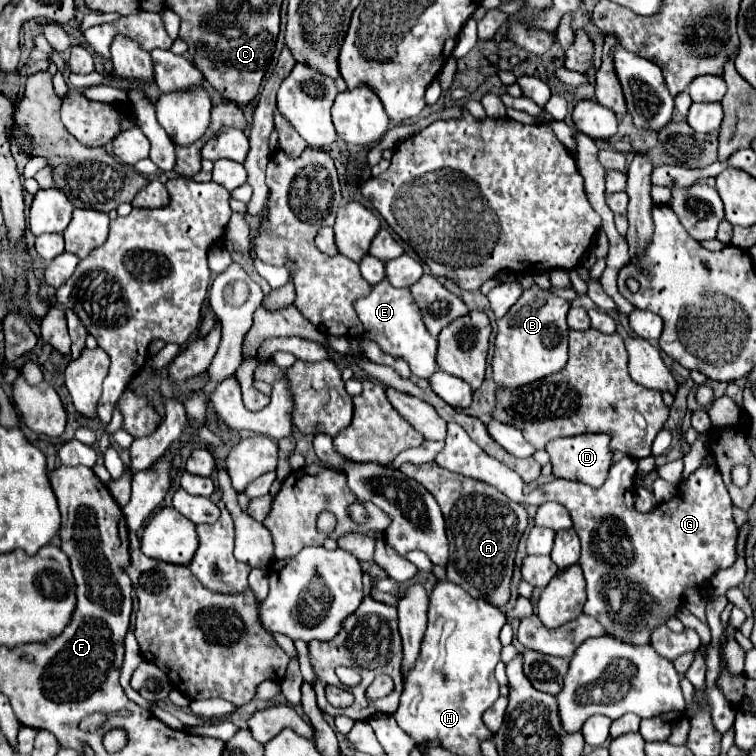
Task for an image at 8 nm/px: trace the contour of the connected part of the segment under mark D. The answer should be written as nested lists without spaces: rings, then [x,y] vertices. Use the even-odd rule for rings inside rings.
[[[584,433],[584,435],[574,435],[574,437],[552,439],[546,445],[546,451],[550,453],[550,463],[552,463],[554,475],[562,477],[562,479],[582,481],[592,487],[600,487],[606,481],[608,469],[612,465],[614,451],[610,449],[610,439],[612,437],[604,435],[604,433]]]

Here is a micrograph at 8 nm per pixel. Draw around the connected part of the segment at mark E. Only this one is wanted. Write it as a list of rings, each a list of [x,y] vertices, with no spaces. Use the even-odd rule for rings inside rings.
[[[382,279],[378,285],[372,287],[370,295],[364,299],[358,299],[354,303],[356,313],[364,325],[364,335],[372,341],[376,341],[384,353],[390,353],[394,357],[402,357],[408,361],[412,373],[416,377],[430,377],[438,365],[436,365],[436,347],[438,341],[432,337],[422,321],[420,309],[414,303],[410,289],[396,289],[388,283],[388,279]]]

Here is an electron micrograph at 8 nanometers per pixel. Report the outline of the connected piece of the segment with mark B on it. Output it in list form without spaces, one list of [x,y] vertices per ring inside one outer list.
[[[532,285],[522,293],[520,301],[508,311],[508,315],[498,319],[492,357],[492,379],[498,389],[524,387],[560,371],[568,363],[568,309],[568,301]]]

